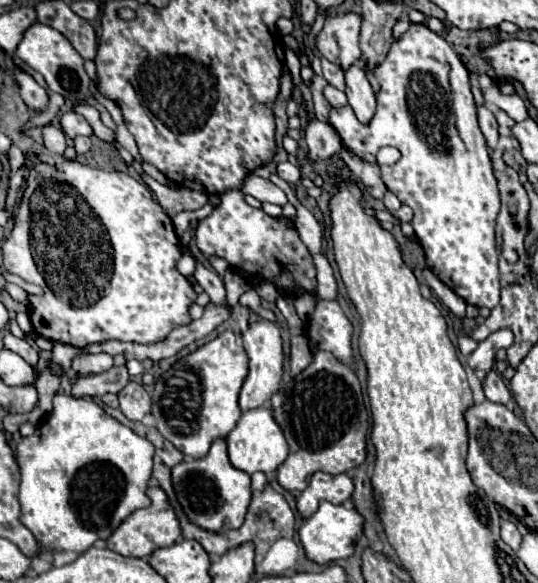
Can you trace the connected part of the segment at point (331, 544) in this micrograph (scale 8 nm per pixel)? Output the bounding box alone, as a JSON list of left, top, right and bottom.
[298,501,364,565]

